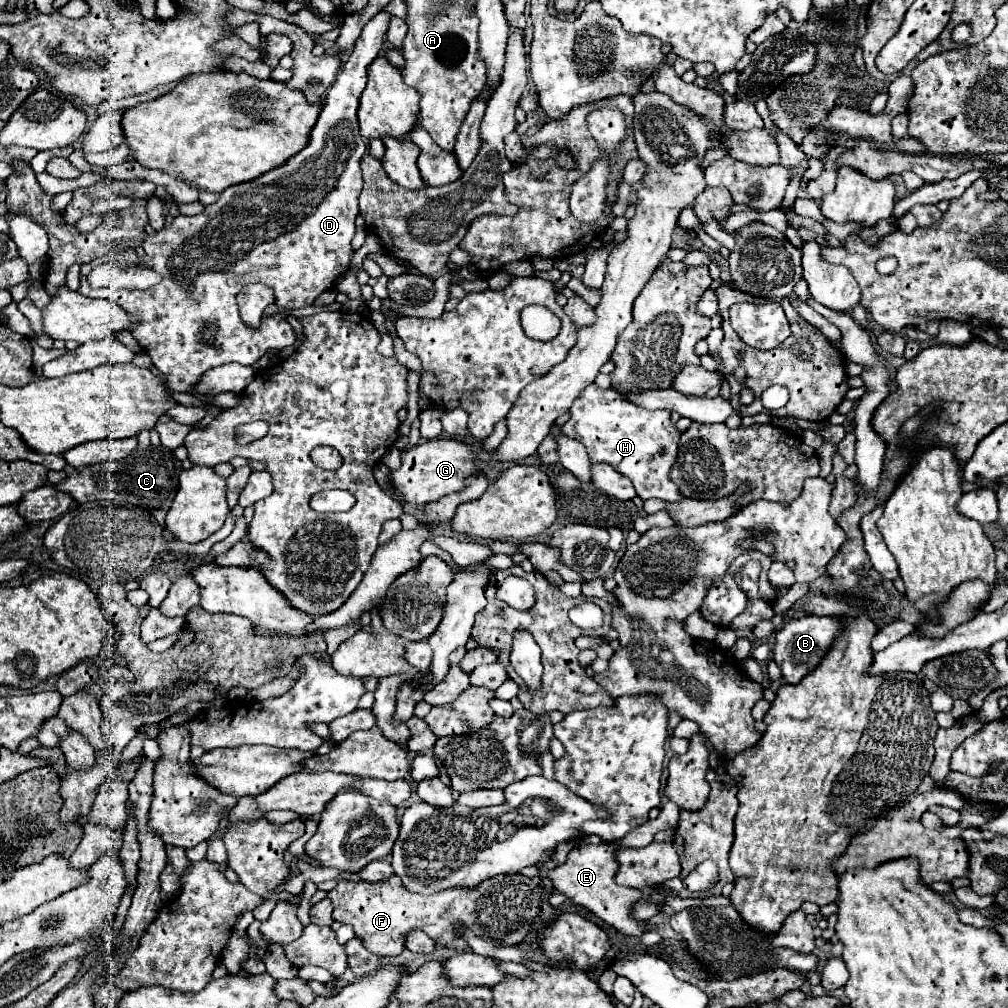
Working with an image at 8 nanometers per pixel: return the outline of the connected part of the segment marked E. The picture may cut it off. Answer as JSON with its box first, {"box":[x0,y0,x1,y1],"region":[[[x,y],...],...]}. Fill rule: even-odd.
{"box":[547,843,649,937],"region":[[[603,843],[603,845],[577,845],[575,849],[569,851],[567,861],[563,865],[557,865],[555,869],[547,871],[547,877],[553,883],[553,889],[569,897],[573,903],[587,907],[593,911],[599,919],[605,923],[613,925],[617,931],[623,935],[635,935],[641,937],[649,927],[641,927],[637,919],[631,917],[631,905],[639,901],[641,891],[631,889],[631,887],[621,887],[613,881],[613,875],[617,871],[615,863],[615,849],[617,845],[613,843]]]}

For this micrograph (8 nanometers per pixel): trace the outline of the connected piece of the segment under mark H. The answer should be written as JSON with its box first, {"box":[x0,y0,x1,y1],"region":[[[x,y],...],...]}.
{"box":[561,385,683,503],"region":[[[591,385],[571,405],[571,419],[561,427],[561,431],[579,439],[587,447],[591,463],[609,463],[621,475],[629,477],[643,501],[657,497],[667,503],[677,503],[683,499],[679,487],[669,477],[671,467],[677,461],[681,437],[679,429],[671,421],[671,411],[649,411],[627,403],[615,395],[615,389],[599,389],[597,385]]]}

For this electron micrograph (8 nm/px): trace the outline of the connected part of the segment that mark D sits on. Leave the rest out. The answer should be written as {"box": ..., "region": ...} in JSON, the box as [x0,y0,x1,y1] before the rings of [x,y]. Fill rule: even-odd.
{"box":[77,9,391,391],"region":[[[381,9],[381,11],[363,27],[363,33],[361,33],[361,37],[357,39],[355,49],[351,51],[347,63],[343,65],[343,71],[337,75],[337,81],[331,85],[331,89],[329,89],[327,95],[325,95],[325,101],[323,101],[319,119],[317,119],[317,123],[315,123],[311,135],[309,135],[307,145],[305,145],[299,153],[295,153],[293,157],[289,157],[281,167],[275,167],[275,169],[263,173],[263,175],[257,177],[257,179],[251,179],[251,181],[245,181],[245,183],[237,183],[237,185],[227,187],[227,189],[221,193],[219,201],[213,203],[213,205],[207,205],[205,211],[203,211],[201,215],[195,215],[195,217],[175,217],[175,221],[173,221],[169,227],[163,227],[163,229],[157,231],[155,235],[147,235],[147,237],[145,237],[145,241],[143,241],[143,251],[145,251],[145,255],[147,255],[147,257],[145,257],[145,263],[147,263],[149,267],[153,267],[157,273],[161,273],[161,277],[163,277],[157,285],[153,285],[153,287],[149,287],[149,289],[139,289],[139,291],[127,291],[127,289],[91,289],[91,287],[87,287],[87,271],[91,271],[95,265],[99,265],[101,259],[97,257],[93,263],[81,265],[81,287],[79,287],[77,293],[85,295],[85,297],[105,297],[105,299],[111,299],[111,301],[115,301],[119,307],[123,307],[129,315],[137,317],[139,323],[135,323],[135,325],[131,327],[131,333],[133,333],[133,337],[139,341],[139,345],[143,347],[143,351],[151,357],[153,365],[155,365],[161,373],[167,375],[167,387],[169,387],[171,391],[189,391],[189,389],[199,381],[201,373],[205,373],[205,371],[211,369],[211,367],[217,367],[217,365],[223,365],[223,363],[231,363],[231,361],[241,363],[241,365],[255,365],[267,351],[271,351],[271,349],[273,349],[273,351],[281,351],[283,347],[293,345],[293,343],[295,343],[295,333],[293,333],[293,329],[291,329],[289,323],[287,323],[289,311],[299,309],[299,307],[309,307],[309,305],[313,305],[313,301],[315,301],[323,291],[327,291],[327,289],[331,289],[331,287],[335,285],[335,281],[337,281],[339,275],[343,275],[343,273],[347,273],[347,271],[351,269],[351,259],[353,259],[351,239],[353,239],[353,235],[355,235],[355,217],[359,215],[357,199],[359,199],[361,187],[363,187],[363,175],[361,175],[359,163],[361,163],[363,155],[367,153],[365,139],[359,135],[357,107],[359,107],[359,95],[363,93],[363,87],[365,87],[365,83],[367,83],[365,71],[367,71],[371,59],[375,59],[375,57],[379,55],[379,49],[381,49],[381,45],[383,45],[383,37],[385,37],[387,27],[389,27],[389,19],[391,19],[391,15],[389,15],[385,9]],[[249,283],[263,283],[263,285],[271,287],[273,293],[275,293],[275,305],[281,309],[281,311],[277,311],[273,317],[263,317],[263,319],[261,319],[261,325],[255,327],[255,329],[253,329],[253,327],[247,327],[247,325],[241,321],[241,315],[239,315],[239,311],[237,311],[237,293],[239,293],[245,285],[249,285]]]}

